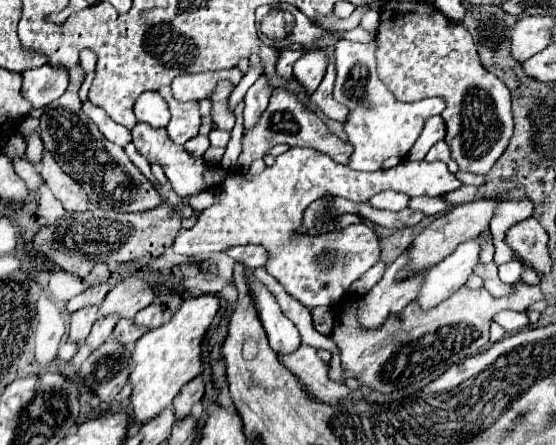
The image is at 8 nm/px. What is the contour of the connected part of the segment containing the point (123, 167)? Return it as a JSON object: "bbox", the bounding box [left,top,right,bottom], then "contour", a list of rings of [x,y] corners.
{"bbox":[41,66,163,212],"contour":[[[75,66],[69,70],[69,90],[49,104],[41,118],[41,140],[45,148],[53,154],[57,164],[69,174],[85,194],[89,194],[89,204],[103,210],[117,212],[145,212],[163,204],[163,196],[157,188],[139,172],[139,168],[129,160],[125,150],[109,142],[99,128],[83,114],[77,90],[83,80],[83,68]]]}

